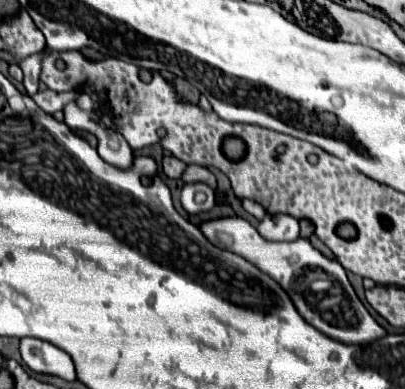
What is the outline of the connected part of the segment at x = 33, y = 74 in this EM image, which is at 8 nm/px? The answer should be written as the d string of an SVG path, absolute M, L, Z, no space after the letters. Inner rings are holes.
M46 51L33 54L29 58L25 58L21 62L21 68L23 68L23 85L27 94L33 96L37 92L37 86L39 86L39 76L42 68L42 59L46 55Z

